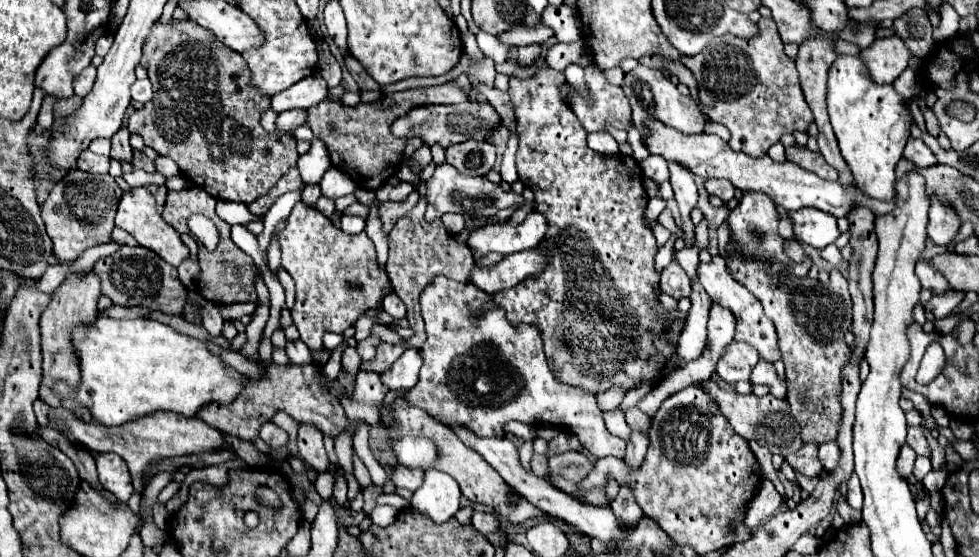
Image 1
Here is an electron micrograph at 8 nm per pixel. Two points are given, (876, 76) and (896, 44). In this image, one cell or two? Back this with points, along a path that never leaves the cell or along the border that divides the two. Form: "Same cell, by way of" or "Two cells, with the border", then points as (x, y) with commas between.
Same cell, by way of (879, 68), (889, 47)

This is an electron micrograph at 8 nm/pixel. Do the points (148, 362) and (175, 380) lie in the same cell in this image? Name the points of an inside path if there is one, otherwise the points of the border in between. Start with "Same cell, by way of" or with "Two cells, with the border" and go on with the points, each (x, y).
Same cell, by way of (168, 360)

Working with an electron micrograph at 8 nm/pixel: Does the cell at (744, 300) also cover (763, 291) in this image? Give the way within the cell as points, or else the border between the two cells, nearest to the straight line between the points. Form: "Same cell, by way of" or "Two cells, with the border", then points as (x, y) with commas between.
Two cells, with the border (726, 260), (727, 272), (761, 302), (765, 314), (773, 321), (778, 334), (778, 345), (782, 359)

